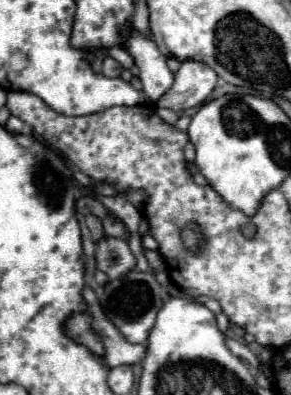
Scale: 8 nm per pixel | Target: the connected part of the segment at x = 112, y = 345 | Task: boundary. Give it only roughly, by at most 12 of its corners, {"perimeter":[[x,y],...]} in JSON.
{"perimeter":[[93,307],[93,329],[103,335],[109,367],[143,363],[145,345],[127,343]]}

